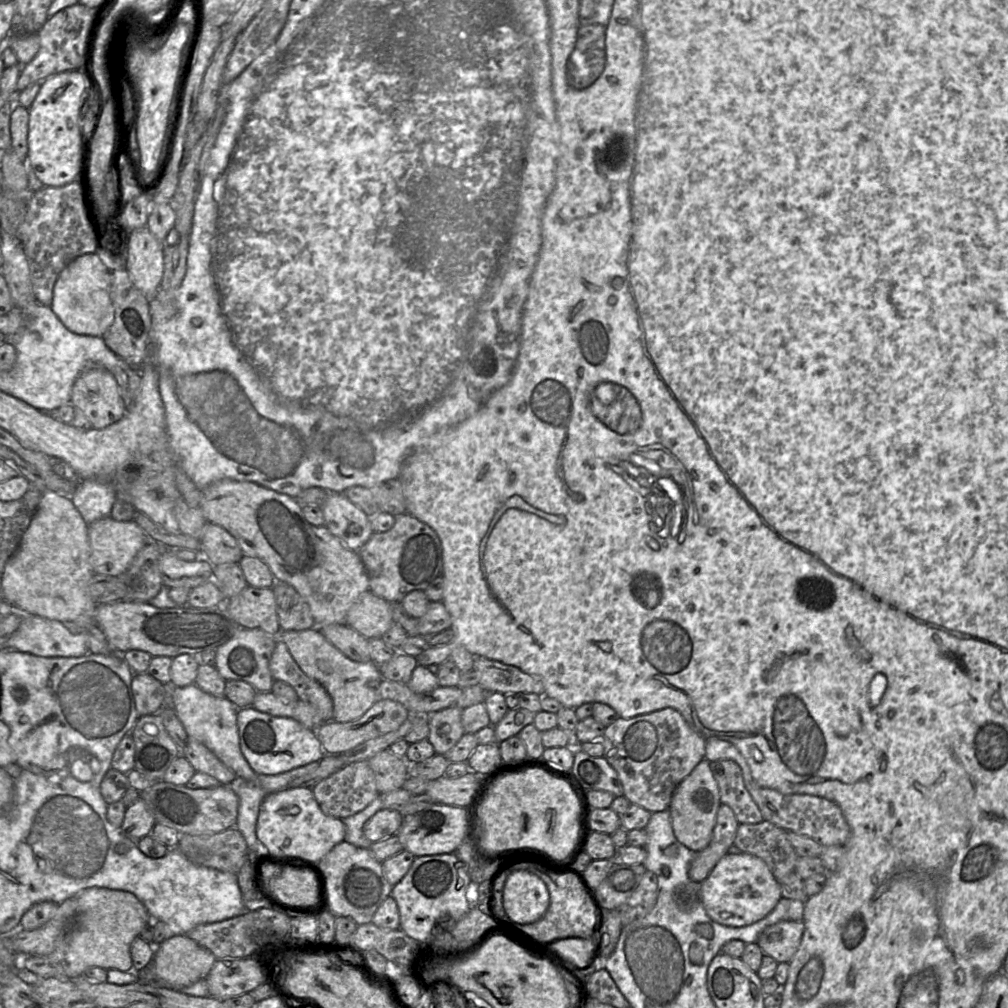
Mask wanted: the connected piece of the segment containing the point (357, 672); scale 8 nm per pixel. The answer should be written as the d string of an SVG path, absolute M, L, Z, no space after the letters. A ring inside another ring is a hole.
M313 627L302 631L281 631L278 635L300 669L319 682L333 701L333 720L351 722L362 717L379 699L379 686L383 680L378 665L373 661L360 663L346 657L324 635Z

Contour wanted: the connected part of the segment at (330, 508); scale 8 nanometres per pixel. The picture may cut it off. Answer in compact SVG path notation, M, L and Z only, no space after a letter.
M330 492L321 506L325 526L350 550L358 551L373 534L370 518L344 493Z

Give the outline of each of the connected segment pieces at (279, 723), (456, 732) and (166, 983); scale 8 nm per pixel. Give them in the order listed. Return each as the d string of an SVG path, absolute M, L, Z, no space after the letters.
M247 706L237 710L237 727L241 752L252 770L258 775L280 774L311 762L320 761L324 755L328 755L324 753L316 731L305 728L292 718L272 716L252 706Z
M451 706L425 715L429 724L428 740L436 754L445 755L465 734L461 721L462 710Z
M173 935L155 945L152 961L138 972L139 982L164 988L181 989L206 978L217 958L187 935Z

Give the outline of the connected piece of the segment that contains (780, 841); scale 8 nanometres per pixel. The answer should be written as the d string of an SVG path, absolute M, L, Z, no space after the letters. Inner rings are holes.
M769 821L741 823L732 848L761 858L778 882L795 872L798 855L787 837L787 831Z

